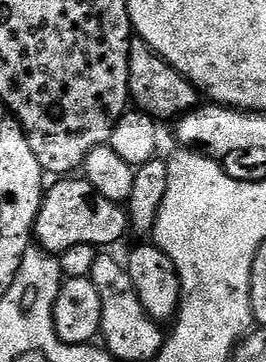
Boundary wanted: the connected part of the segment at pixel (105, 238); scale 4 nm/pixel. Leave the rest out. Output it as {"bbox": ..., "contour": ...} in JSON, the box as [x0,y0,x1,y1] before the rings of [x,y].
{"bbox":[35,176,130,256],"contour":[[[65,176],[48,187],[41,199],[41,211],[37,214],[35,242],[42,250],[54,256],[67,252],[79,244],[98,248],[113,248],[113,245],[130,229],[126,207],[120,202],[103,196],[84,176]]]}

